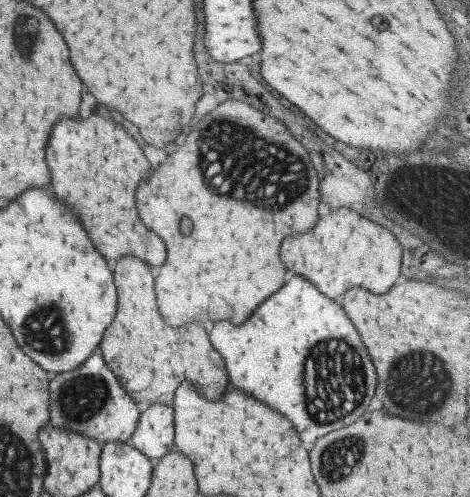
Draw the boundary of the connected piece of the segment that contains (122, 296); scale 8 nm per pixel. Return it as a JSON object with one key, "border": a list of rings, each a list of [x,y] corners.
{"border":[[[123,257],[113,269],[117,287],[117,313],[99,342],[102,360],[114,372],[122,388],[137,403],[139,413],[151,403],[171,403],[173,391],[183,379],[205,399],[219,399],[227,385],[223,361],[207,341],[199,323],[179,329],[167,327],[155,307],[153,277],[145,263],[135,257]]]}

